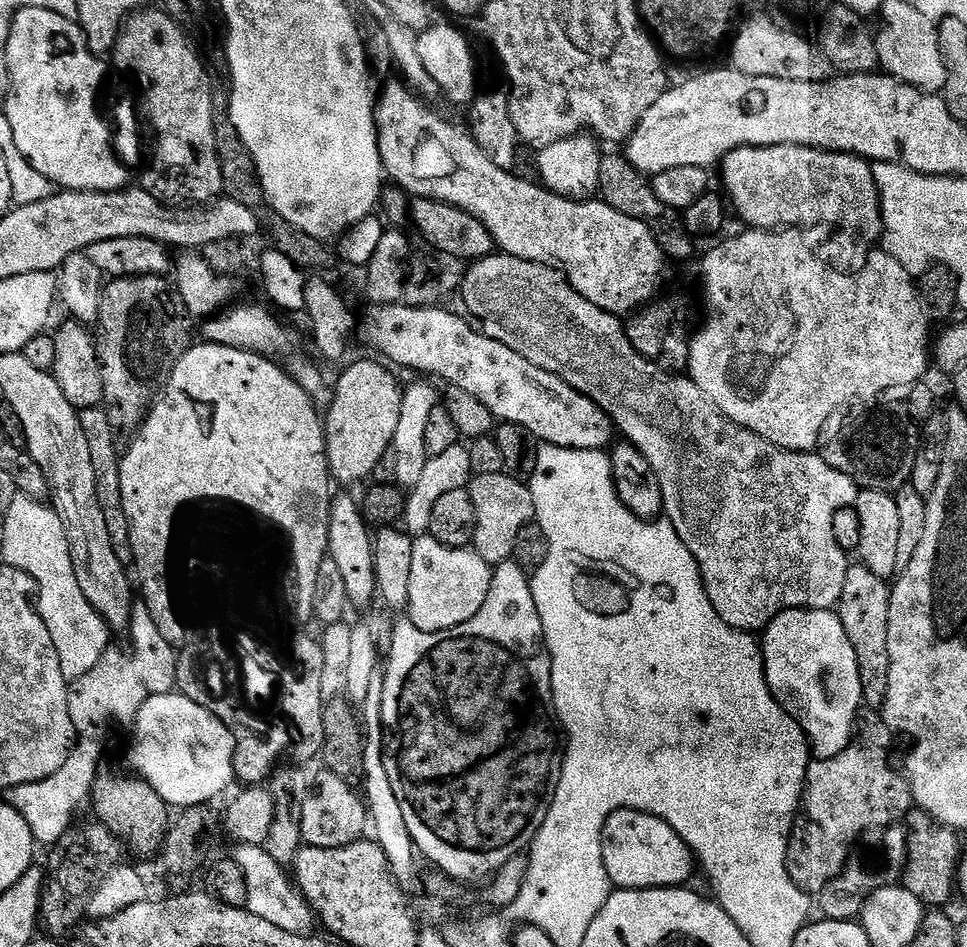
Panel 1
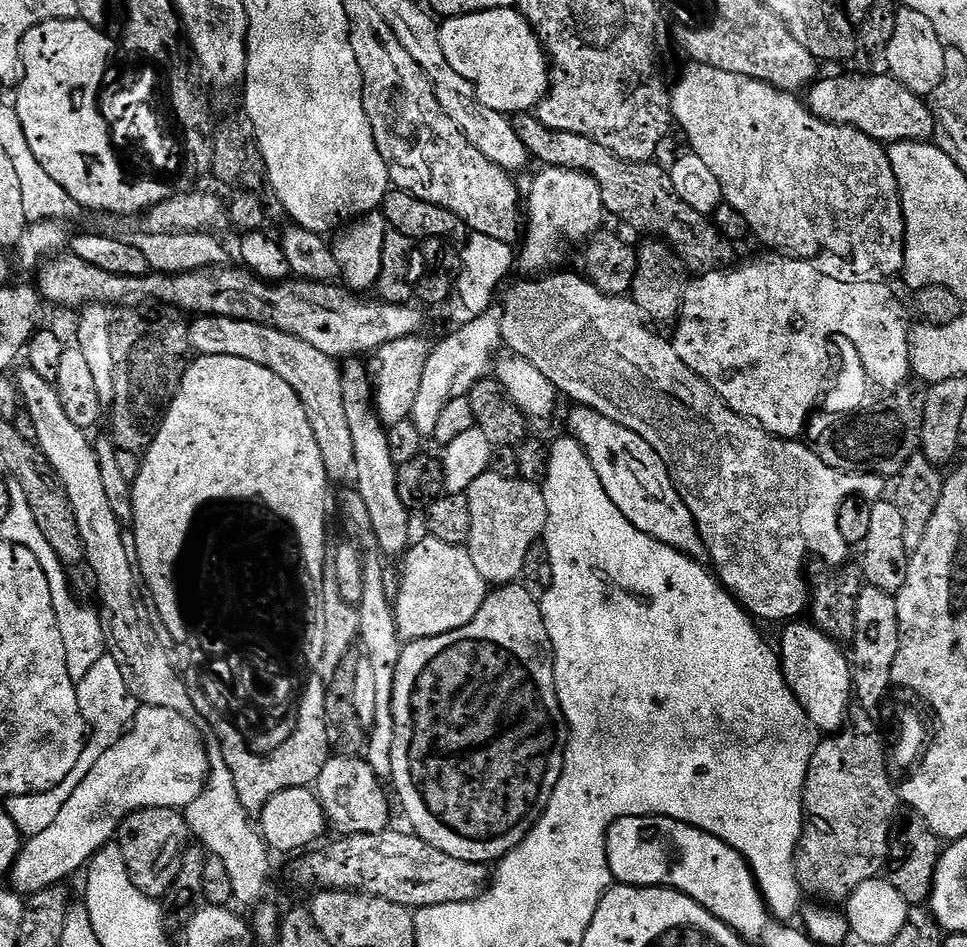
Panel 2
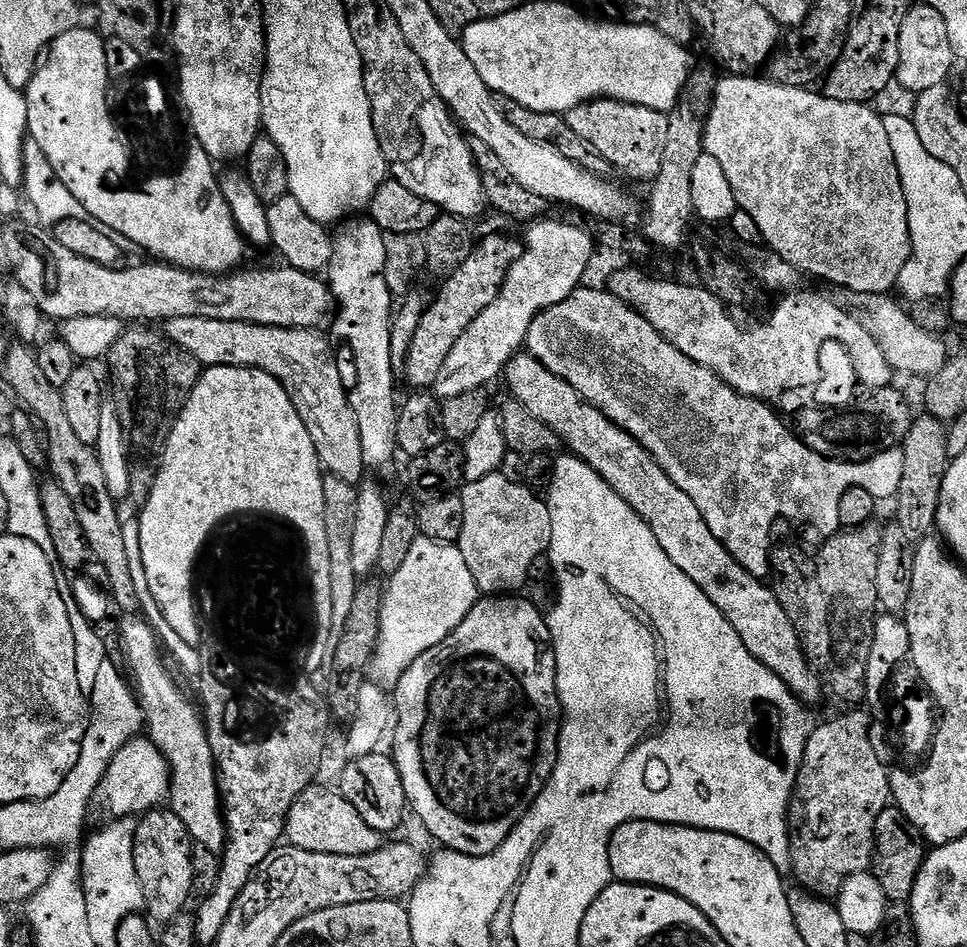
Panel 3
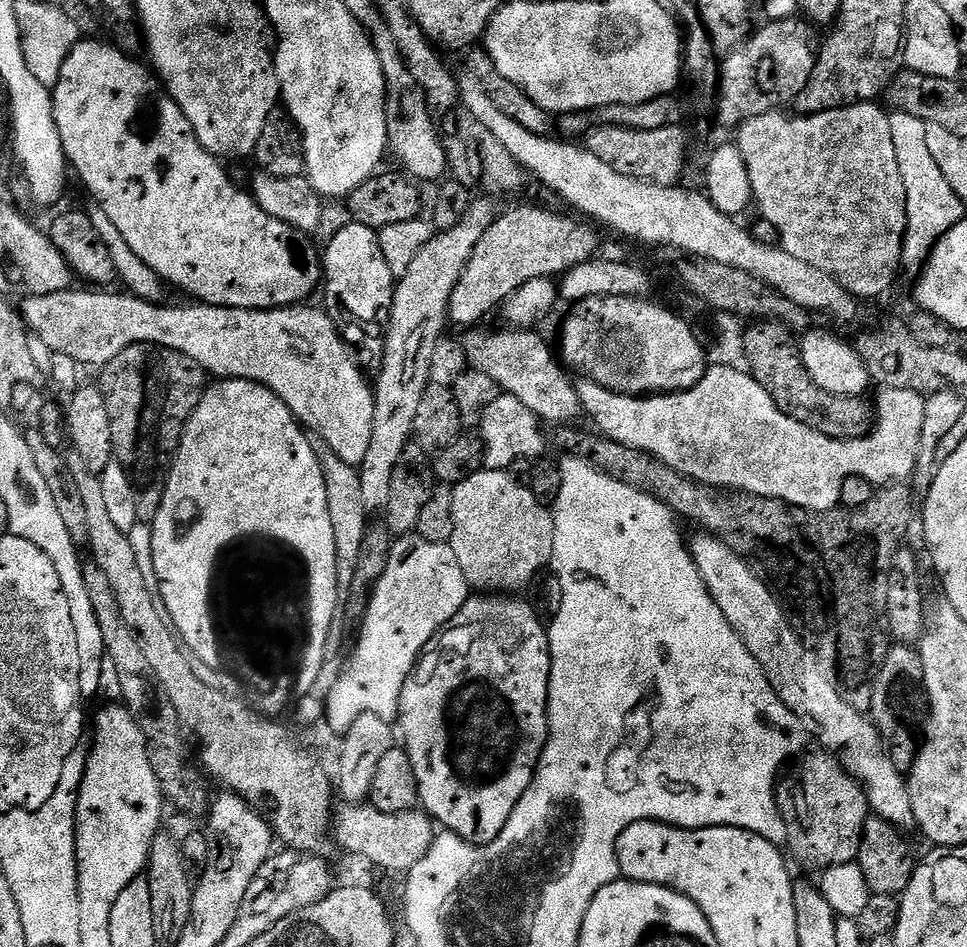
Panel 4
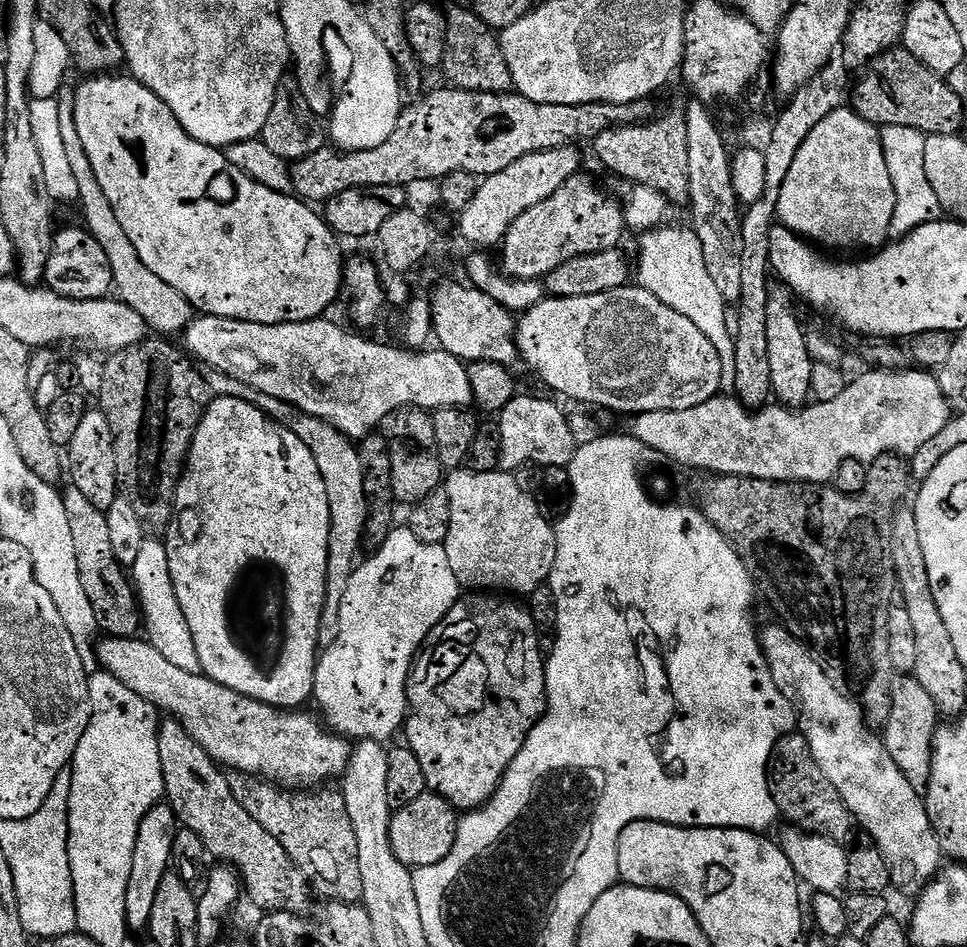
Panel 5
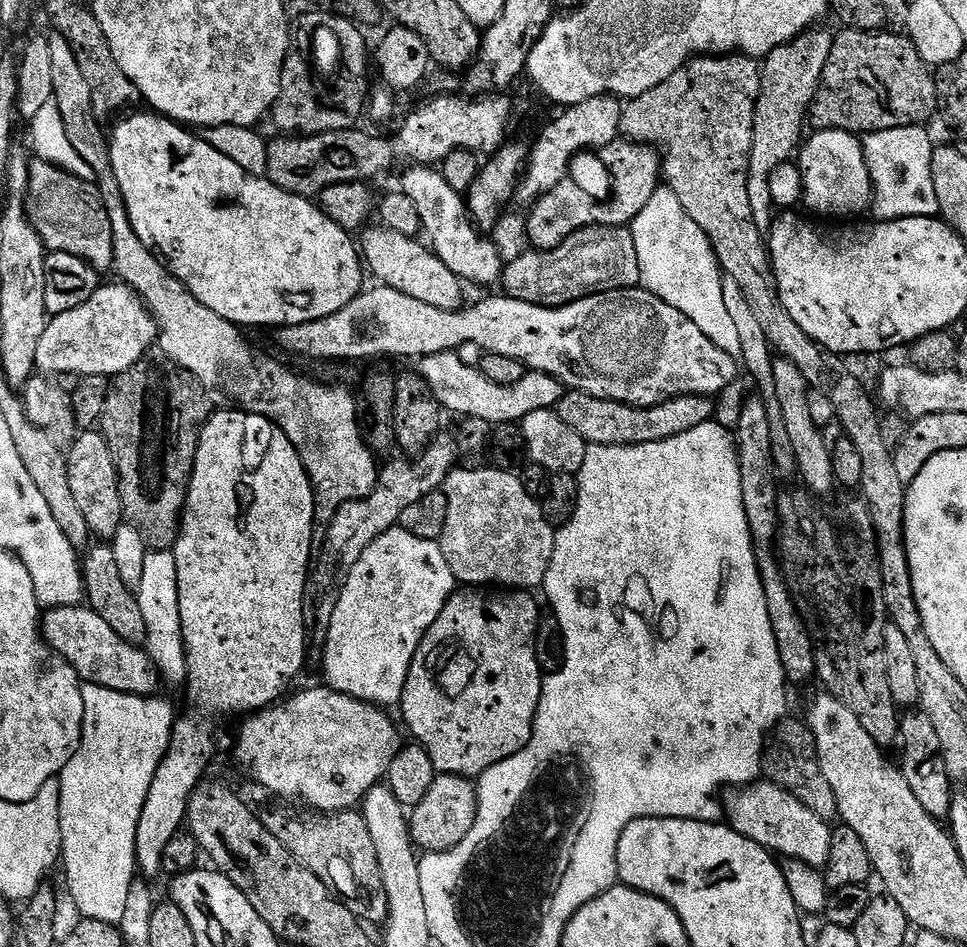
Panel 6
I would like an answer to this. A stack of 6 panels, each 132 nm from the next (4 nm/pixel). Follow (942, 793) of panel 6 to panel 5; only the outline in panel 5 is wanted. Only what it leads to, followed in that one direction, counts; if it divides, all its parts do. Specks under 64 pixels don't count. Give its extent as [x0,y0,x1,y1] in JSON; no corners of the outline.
[882,674,938,793]

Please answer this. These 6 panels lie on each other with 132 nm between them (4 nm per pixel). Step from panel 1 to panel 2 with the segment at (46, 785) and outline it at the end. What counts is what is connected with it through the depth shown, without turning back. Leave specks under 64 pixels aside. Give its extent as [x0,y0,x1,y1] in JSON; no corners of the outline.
[2,654,140,838]

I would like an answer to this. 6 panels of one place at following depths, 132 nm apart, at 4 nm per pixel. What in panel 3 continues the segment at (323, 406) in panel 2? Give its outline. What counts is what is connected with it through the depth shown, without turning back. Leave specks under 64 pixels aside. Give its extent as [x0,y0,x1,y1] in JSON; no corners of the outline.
[163,318,365,485]

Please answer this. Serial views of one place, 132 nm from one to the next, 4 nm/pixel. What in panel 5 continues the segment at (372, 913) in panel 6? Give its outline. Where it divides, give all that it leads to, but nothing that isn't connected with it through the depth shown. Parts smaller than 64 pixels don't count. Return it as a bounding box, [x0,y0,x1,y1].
[228,772,363,904]

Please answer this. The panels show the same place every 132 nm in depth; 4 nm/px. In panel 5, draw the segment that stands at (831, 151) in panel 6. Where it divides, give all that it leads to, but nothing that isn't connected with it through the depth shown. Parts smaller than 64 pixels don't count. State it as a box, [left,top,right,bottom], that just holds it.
[776,106,896,248]

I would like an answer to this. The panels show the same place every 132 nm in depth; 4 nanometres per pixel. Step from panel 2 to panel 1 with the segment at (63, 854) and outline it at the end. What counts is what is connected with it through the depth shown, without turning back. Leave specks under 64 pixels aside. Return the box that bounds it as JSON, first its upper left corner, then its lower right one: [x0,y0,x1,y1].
[128,690,237,809]

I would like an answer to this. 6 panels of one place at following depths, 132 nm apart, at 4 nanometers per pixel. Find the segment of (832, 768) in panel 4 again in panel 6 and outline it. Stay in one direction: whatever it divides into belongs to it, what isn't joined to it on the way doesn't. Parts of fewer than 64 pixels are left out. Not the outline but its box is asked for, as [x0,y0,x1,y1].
[762,718,837,822]

